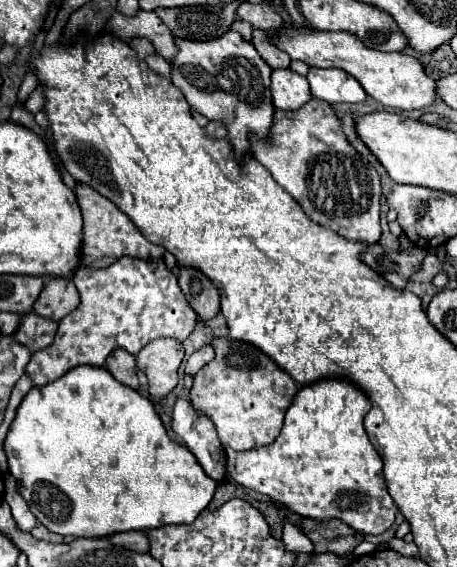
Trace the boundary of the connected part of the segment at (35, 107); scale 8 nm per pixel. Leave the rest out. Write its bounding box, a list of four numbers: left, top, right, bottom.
[24,85,45,114]

